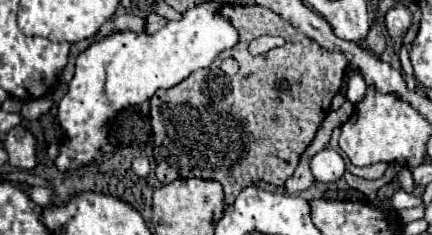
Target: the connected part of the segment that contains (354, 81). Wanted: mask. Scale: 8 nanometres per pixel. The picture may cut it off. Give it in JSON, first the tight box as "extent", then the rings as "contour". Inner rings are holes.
{"extent":[347,72,367,106],"contour":[[[353,72],[349,74],[349,88],[347,88],[347,100],[357,106],[367,94],[367,84],[365,80],[361,80],[361,74],[359,72]]]}

